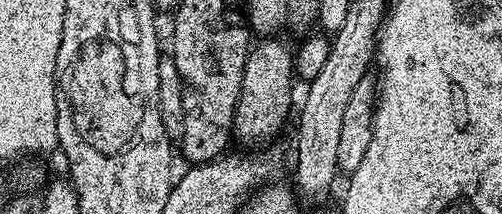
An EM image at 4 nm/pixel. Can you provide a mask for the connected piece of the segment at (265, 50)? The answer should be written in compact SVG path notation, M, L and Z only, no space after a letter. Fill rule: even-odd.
M266 37L251 46L244 65L240 97L236 101L233 138L247 143L247 148L262 149L282 131L290 115L290 90L296 84L295 52L282 37Z

